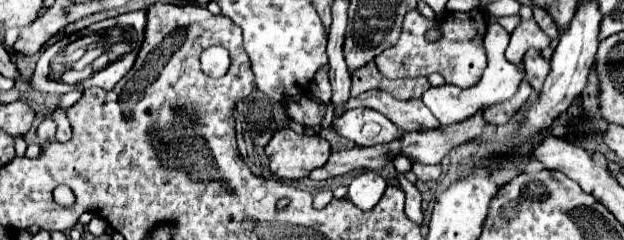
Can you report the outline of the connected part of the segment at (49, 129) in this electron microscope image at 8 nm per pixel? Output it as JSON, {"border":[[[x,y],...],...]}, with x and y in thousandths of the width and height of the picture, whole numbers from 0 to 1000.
{"border":[[[74,488],[64,521],[61,521],[61,546],[58,546],[61,579],[74,579],[74,588],[87,588],[87,563],[90,563],[90,513]]]}

